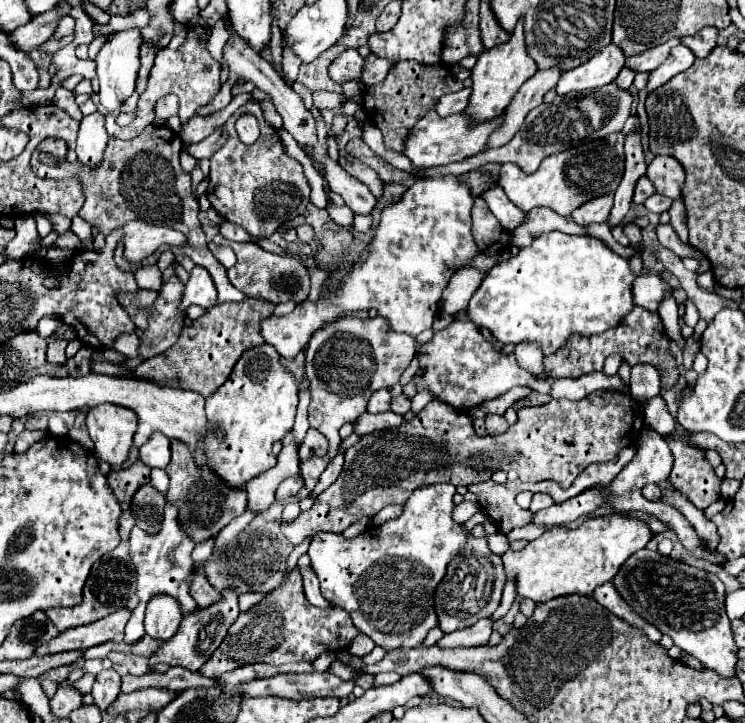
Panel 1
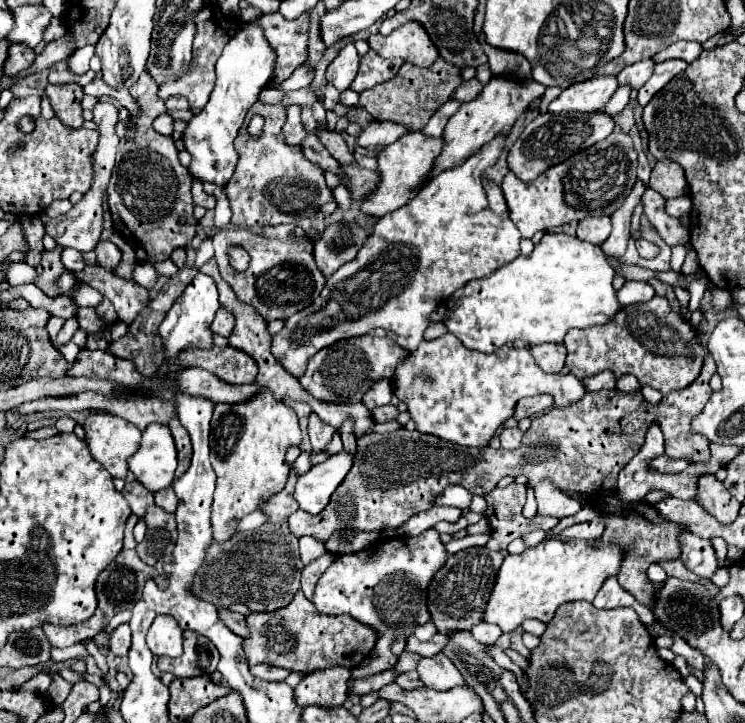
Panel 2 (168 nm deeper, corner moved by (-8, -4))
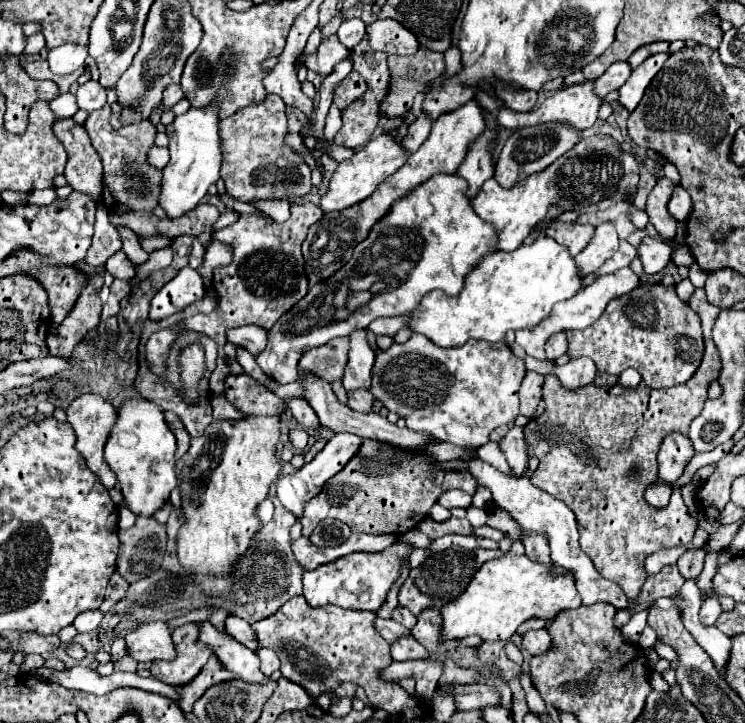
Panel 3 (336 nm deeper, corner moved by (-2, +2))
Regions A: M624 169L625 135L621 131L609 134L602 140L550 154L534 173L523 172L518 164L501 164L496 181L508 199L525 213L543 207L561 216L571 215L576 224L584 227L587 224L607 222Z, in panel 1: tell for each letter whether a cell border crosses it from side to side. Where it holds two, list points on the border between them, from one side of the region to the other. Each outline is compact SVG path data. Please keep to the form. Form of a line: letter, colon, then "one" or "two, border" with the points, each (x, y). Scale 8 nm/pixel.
A: two, border (614, 193), (603, 193), (585, 201), (576, 207), (571, 212), (571, 215)

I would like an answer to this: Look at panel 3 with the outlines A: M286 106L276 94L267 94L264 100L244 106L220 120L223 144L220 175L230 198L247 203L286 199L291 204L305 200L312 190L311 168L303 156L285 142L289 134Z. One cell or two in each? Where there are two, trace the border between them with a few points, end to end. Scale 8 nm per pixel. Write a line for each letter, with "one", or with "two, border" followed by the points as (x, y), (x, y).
A: one

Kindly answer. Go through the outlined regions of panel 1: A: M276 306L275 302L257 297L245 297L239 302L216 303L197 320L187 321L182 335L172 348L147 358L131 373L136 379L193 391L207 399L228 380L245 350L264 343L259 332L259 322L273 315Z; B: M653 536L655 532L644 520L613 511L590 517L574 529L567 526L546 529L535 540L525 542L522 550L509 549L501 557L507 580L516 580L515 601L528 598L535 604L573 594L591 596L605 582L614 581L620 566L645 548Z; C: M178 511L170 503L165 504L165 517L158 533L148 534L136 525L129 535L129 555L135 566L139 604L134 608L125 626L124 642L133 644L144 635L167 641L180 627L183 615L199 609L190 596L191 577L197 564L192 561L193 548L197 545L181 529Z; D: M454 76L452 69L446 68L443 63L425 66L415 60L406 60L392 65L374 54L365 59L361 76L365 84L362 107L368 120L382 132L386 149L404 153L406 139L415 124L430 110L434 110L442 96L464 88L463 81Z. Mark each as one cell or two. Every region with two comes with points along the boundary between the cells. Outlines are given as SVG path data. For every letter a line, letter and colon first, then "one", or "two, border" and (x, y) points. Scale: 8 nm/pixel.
A: one
B: one
C: two, border (183, 614), (172, 595), (155, 593), (144, 608), (142, 625), (145, 634)
D: two, border (393, 65), (379, 83), (365, 87)

